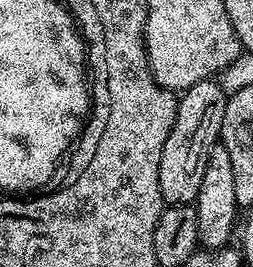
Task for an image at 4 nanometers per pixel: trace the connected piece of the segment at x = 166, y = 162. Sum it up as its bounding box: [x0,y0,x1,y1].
[161,80,227,206]

